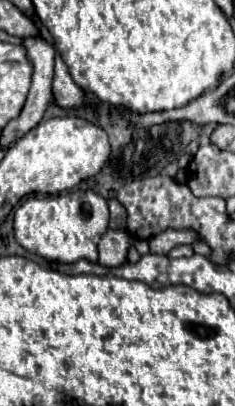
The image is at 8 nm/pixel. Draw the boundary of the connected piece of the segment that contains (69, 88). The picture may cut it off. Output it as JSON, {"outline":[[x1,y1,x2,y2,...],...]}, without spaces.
{"outline":[[60,54,56,56,52,92,54,92,54,104,58,104,62,108,78,108,80,104,84,104,84,92,70,78,68,66,62,62]]}

